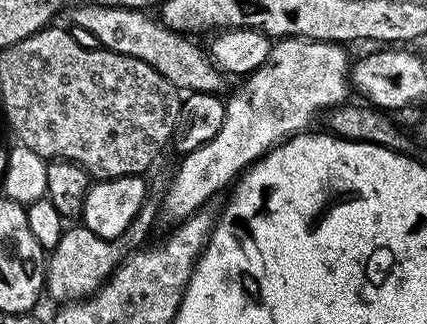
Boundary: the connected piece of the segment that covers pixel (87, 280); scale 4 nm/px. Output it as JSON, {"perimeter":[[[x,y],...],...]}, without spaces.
{"perimeter":[[[157,194],[148,195],[135,219],[128,225],[122,236],[112,239],[99,237],[87,229],[84,224],[73,224],[66,227],[59,243],[49,252],[46,267],[46,295],[50,295],[59,304],[77,301],[89,297],[98,287],[104,285],[106,279],[125,261],[134,250],[142,249],[149,240],[149,232],[161,214],[161,197]]]}

